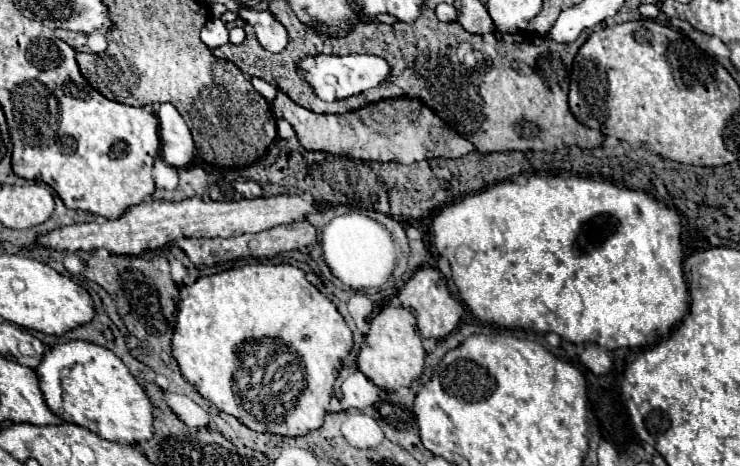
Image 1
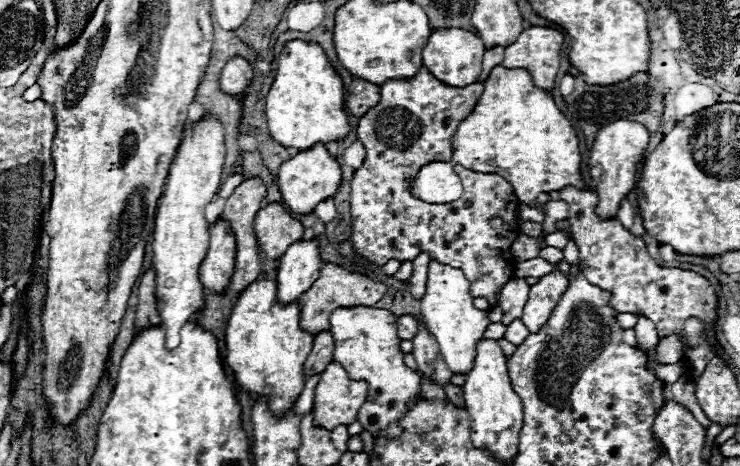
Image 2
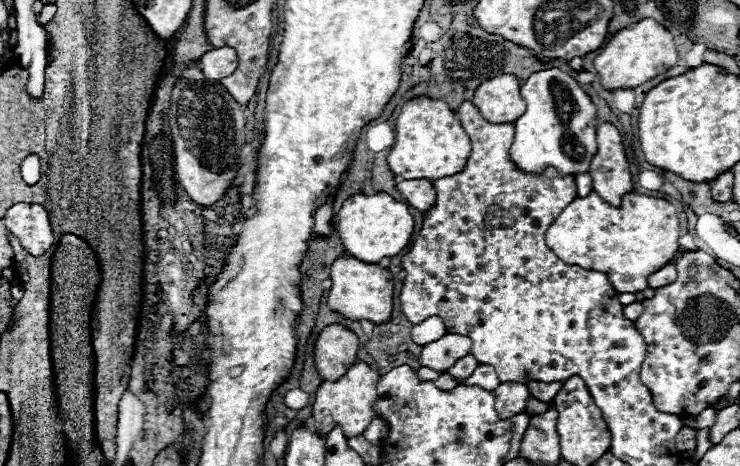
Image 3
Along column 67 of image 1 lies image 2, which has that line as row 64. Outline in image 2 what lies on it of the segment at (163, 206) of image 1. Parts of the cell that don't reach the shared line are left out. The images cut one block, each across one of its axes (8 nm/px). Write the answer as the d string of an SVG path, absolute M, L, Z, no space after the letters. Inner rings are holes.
M232 58L228 60L228 64L222 68L220 74L220 88L222 92L228 92L230 96L242 94L250 82L252 82L252 64L244 58Z

